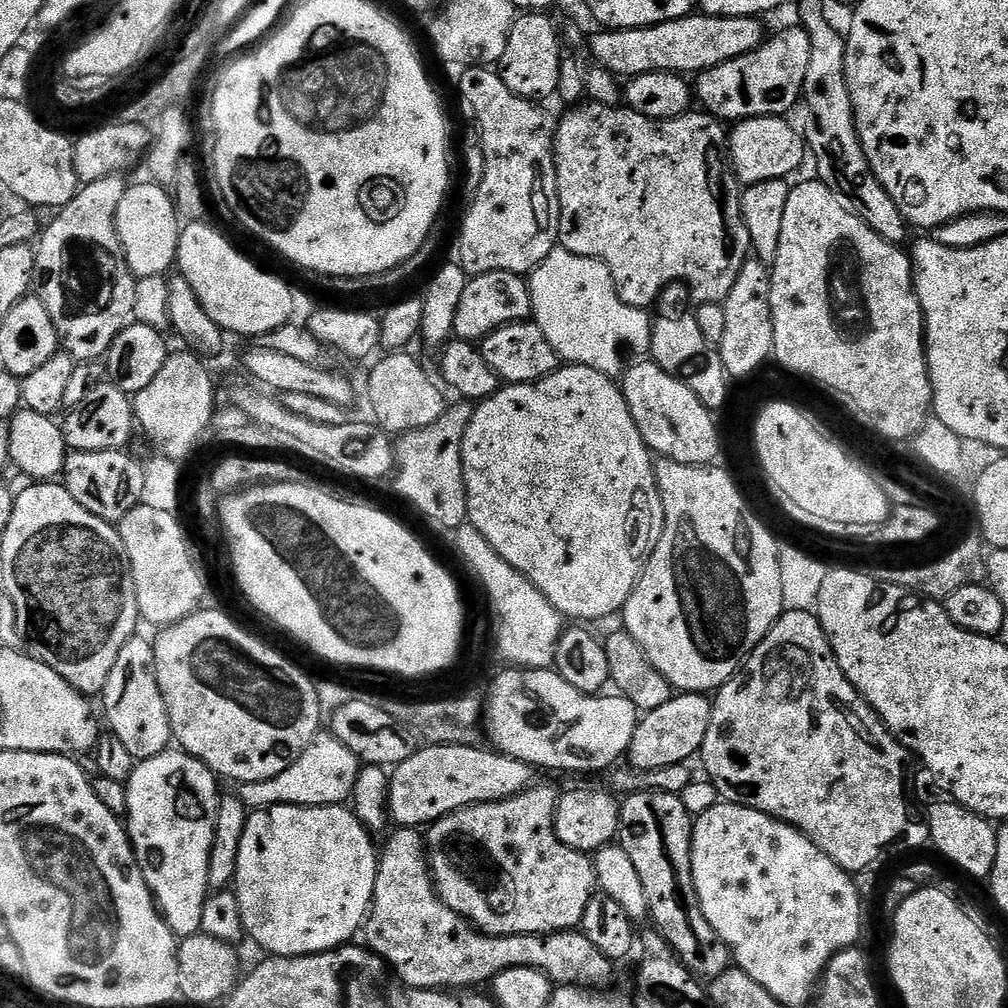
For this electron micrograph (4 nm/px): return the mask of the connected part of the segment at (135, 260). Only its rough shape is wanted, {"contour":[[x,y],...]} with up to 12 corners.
{"contour":[[125,187],[116,229],[136,277],[173,271],[182,219],[169,189]]}

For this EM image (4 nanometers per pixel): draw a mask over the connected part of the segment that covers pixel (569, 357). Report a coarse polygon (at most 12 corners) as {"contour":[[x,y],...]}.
{"contour":[[557,246],[530,274],[561,361],[616,378],[653,321],[601,260]]}

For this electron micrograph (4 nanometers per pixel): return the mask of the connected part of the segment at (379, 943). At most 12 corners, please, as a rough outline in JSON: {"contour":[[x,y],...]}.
{"contour":[[421,829],[378,856],[363,943],[410,988],[502,970],[600,988],[583,932],[487,936],[436,892]]}

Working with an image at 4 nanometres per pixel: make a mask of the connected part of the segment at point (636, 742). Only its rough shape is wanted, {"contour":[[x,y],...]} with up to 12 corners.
{"contour":[[673,695],[639,717],[626,753],[649,772],[691,761],[712,700]]}

